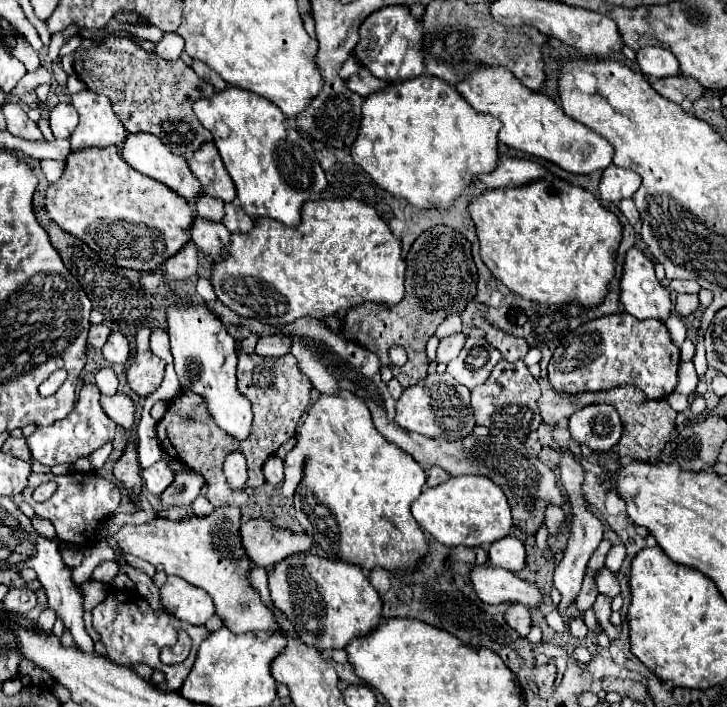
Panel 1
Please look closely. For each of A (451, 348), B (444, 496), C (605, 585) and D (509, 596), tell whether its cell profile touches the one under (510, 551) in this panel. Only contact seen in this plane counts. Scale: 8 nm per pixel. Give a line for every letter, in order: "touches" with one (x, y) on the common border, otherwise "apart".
A: apart
B: touches (498, 538)
C: apart
D: touches (503, 568)

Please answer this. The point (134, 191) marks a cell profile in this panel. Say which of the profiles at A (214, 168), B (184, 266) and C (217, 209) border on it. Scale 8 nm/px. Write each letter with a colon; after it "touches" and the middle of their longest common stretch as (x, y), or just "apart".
A: apart
B: touches (175, 253)
C: touches (193, 209)

